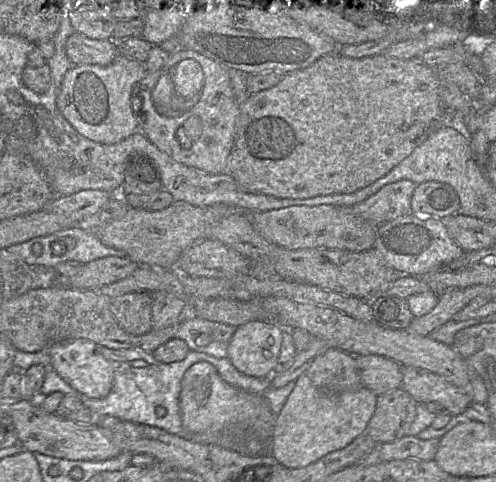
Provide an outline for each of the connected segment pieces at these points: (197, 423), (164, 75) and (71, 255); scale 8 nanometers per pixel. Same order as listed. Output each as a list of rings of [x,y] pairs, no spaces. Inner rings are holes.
[[[199,361],[186,370],[181,381],[179,402],[183,426],[192,434],[190,440],[218,445],[245,456],[270,455],[270,439],[276,416],[269,405],[263,397],[225,382],[211,363]]]
[[[174,57],[167,61],[160,69],[160,78],[152,91],[152,102],[156,111],[167,117],[179,117],[188,112],[198,102],[200,90],[204,86],[204,74],[201,65],[193,59],[184,60],[180,64],[177,64],[179,61],[180,58]]]
[[[72,227],[11,245],[7,250],[19,256],[28,266],[40,265],[50,268],[62,262],[74,261],[82,265],[108,256],[126,257],[125,252],[103,244],[93,230]],[[35,244],[42,247],[40,255],[35,255],[32,251]],[[59,247],[65,247],[68,251],[53,255],[51,248]]]

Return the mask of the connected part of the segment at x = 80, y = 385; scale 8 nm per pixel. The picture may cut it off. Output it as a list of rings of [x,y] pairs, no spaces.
[[[72,339],[45,348],[50,359],[50,368],[77,392],[91,399],[106,397],[112,390],[114,381],[113,369],[98,352],[97,346],[87,339]]]

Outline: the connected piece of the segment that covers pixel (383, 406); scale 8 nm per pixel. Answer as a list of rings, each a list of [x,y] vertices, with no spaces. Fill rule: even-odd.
[[[402,387],[378,395],[375,412],[365,432],[377,443],[402,438],[415,419],[417,405]]]

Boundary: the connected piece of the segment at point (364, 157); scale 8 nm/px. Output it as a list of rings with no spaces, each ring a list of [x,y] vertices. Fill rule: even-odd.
[[[339,53],[327,54],[304,69],[294,70],[283,75],[276,86],[258,93],[248,94],[240,100],[240,111],[236,120],[233,146],[228,158],[227,174],[234,179],[239,190],[275,198],[310,199],[332,194],[353,193],[386,175],[442,127],[457,126],[451,125],[451,116],[444,111],[441,105],[438,88],[439,75],[436,69],[425,65],[417,58],[402,60],[384,54],[349,58]]]

